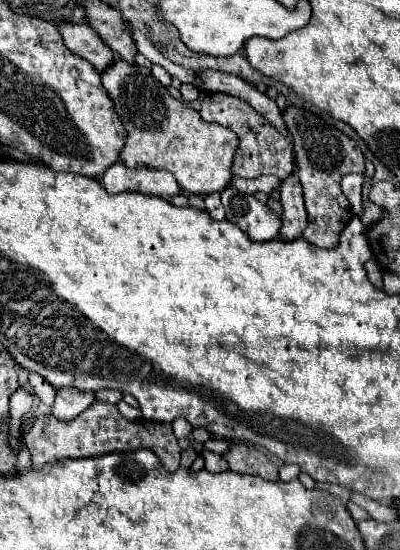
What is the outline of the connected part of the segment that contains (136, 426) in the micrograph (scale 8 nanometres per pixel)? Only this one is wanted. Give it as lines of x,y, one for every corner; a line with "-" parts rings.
93,402
93,406
81,412
77,418
65,422
55,416
39,416
33,426
23,434
23,442
31,450
33,468
41,468
47,462
55,462
61,458
87,458
87,456
103,456
111,452
133,452
133,450
153,450
161,464
175,472
179,468
179,442
173,434
173,426
169,422
153,422
153,420
135,420
129,422
123,418
113,404

